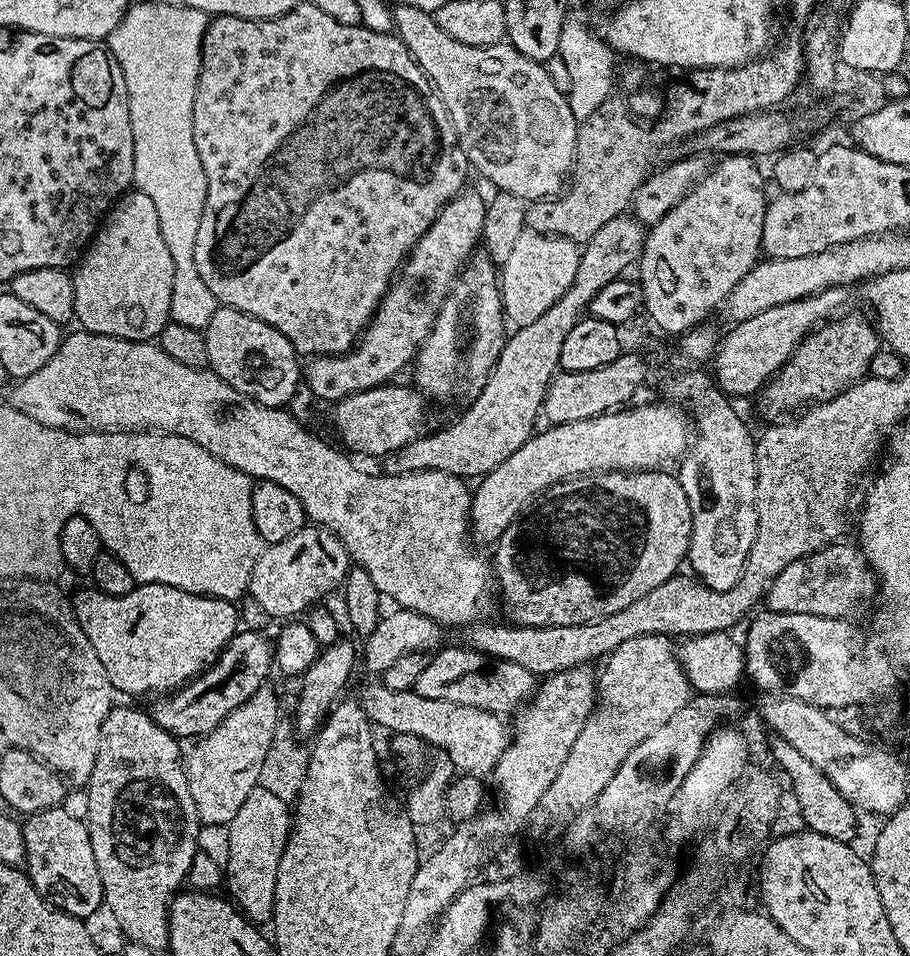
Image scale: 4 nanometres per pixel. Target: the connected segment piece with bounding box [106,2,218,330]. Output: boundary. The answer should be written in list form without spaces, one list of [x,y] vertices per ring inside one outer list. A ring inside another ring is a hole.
[[[174,2],[168,4],[136,4],[133,3],[128,9],[128,13],[122,18],[122,22],[117,28],[109,34],[106,41],[106,47],[112,53],[120,64],[121,70],[124,71],[126,78],[126,90],[128,91],[128,105],[130,106],[130,122],[132,123],[132,133],[134,134],[134,181],[135,187],[139,191],[150,194],[154,207],[158,209],[158,218],[162,226],[162,238],[166,242],[166,247],[170,249],[170,254],[174,258],[174,278],[172,279],[172,298],[178,302],[178,312],[180,308],[179,323],[186,326],[194,326],[198,329],[208,327],[210,318],[216,313],[218,302],[214,298],[214,294],[210,294],[210,286],[206,286],[206,282],[202,282],[202,274],[198,274],[198,266],[194,262],[194,238],[198,238],[198,222],[200,215],[204,209],[206,202],[206,174],[202,170],[202,162],[198,158],[198,150],[194,146],[194,134],[192,133],[192,111],[194,110],[194,94],[196,93],[196,79],[198,78],[198,70],[200,69],[200,43],[204,37],[204,32],[208,28],[210,16],[209,13],[198,10],[197,8],[187,8],[186,6],[178,6]]]

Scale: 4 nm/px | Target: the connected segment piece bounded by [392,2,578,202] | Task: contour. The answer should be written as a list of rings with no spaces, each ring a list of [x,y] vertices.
[[[400,2],[392,8],[392,23],[395,35],[400,37],[414,62],[418,62],[420,69],[428,75],[452,116],[452,125],[456,128],[464,153],[468,155],[469,165],[475,171],[477,168],[493,184],[493,189],[522,196],[525,201],[555,197],[565,187],[568,171],[574,168],[578,121],[568,105],[567,95],[550,82],[547,67],[539,60],[526,58],[507,42],[485,48],[466,46],[450,38],[450,34],[438,26],[433,13],[424,12],[407,2]]]

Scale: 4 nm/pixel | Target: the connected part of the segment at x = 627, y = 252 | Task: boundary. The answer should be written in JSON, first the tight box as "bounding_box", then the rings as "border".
{"bounding_box":[382,214,646,478],"border":[[[632,214],[615,216],[590,238],[587,244],[583,245],[578,262],[578,274],[574,274],[574,282],[570,282],[570,290],[546,310],[546,314],[541,314],[534,318],[534,322],[521,324],[515,329],[516,333],[509,335],[500,347],[500,357],[496,360],[488,374],[488,379],[480,387],[480,391],[471,397],[468,409],[453,422],[449,428],[444,428],[441,432],[429,431],[427,434],[421,434],[412,440],[406,446],[398,450],[388,452],[382,458],[383,475],[385,476],[405,476],[411,472],[445,472],[451,476],[469,478],[483,478],[489,472],[494,471],[501,466],[519,447],[527,442],[533,436],[534,429],[537,427],[536,419],[539,421],[542,416],[544,406],[544,395],[548,389],[548,384],[552,377],[556,375],[560,368],[560,355],[562,354],[562,342],[566,342],[566,334],[574,330],[576,323],[585,315],[588,303],[606,286],[606,282],[614,282],[625,275],[628,267],[635,265],[640,259],[644,249],[644,238],[646,235],[645,225]]]}

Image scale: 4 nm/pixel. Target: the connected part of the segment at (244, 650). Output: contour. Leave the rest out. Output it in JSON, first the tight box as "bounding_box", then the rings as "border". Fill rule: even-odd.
{"bounding_box":[150,631,274,738],"border":[[[237,631],[226,642],[224,649],[217,654],[216,659],[200,673],[193,676],[187,684],[181,684],[171,694],[160,694],[150,707],[152,720],[162,730],[172,736],[185,738],[203,738],[213,732],[234,709],[242,706],[260,687],[265,685],[268,671],[274,668],[272,658],[273,641],[268,640],[260,632]]]}

